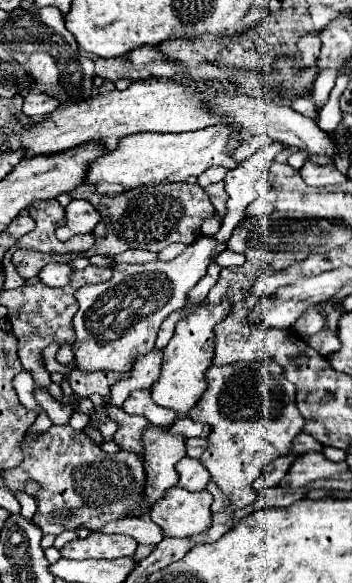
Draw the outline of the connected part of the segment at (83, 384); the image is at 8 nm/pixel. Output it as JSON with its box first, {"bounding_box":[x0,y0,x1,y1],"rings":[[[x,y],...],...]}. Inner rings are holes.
{"bounding_box":[70,369,126,397],"rings":[[[72,369],[70,387],[80,397],[90,397],[94,393],[98,393],[100,397],[106,397],[106,389],[110,389],[110,385],[118,381],[118,377],[126,377],[126,373],[110,373],[110,371],[78,373],[78,369]]]}

